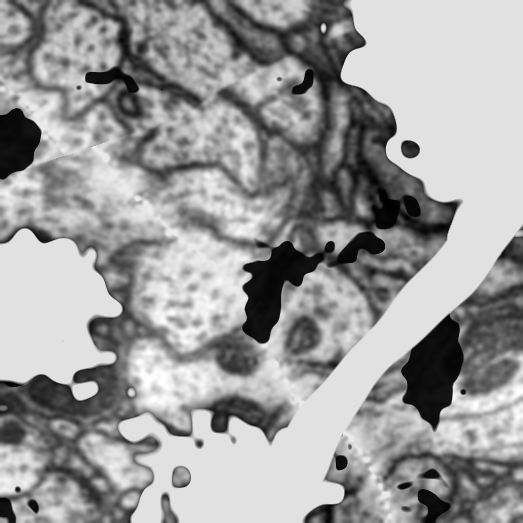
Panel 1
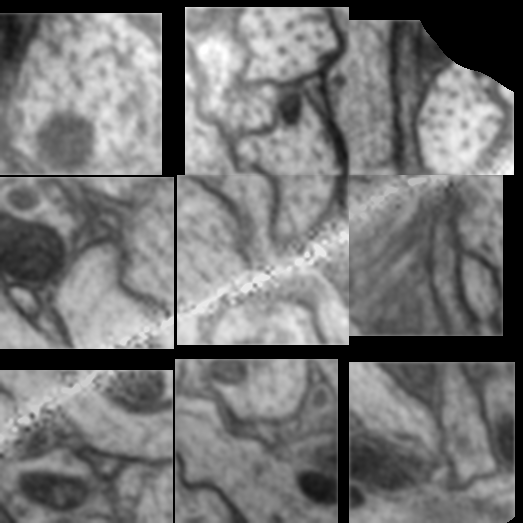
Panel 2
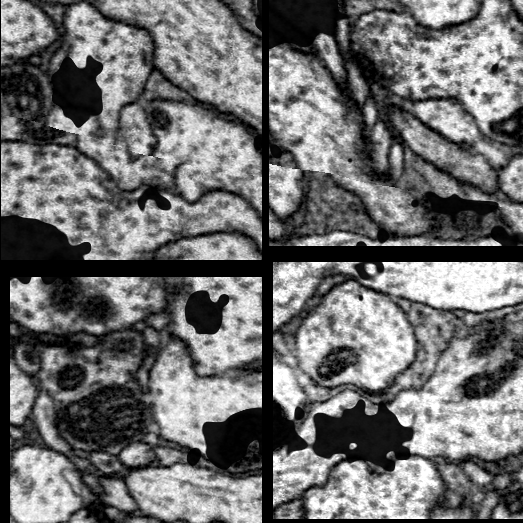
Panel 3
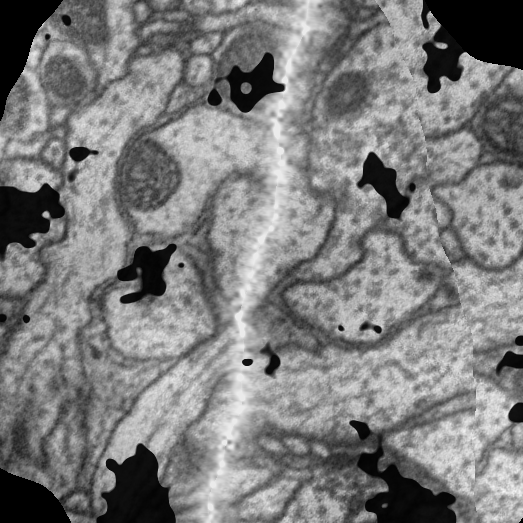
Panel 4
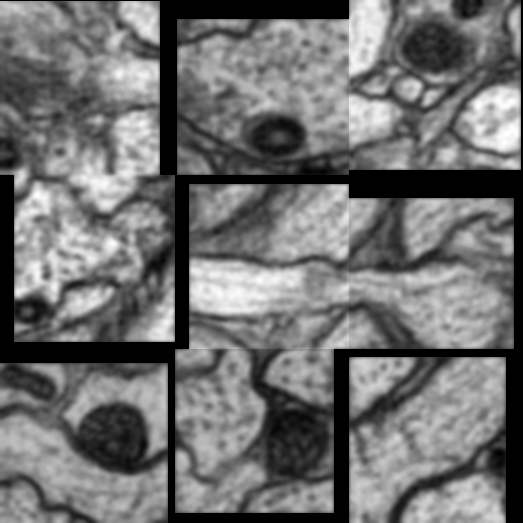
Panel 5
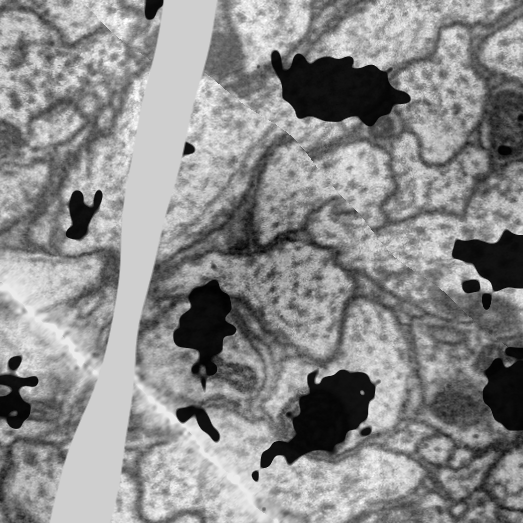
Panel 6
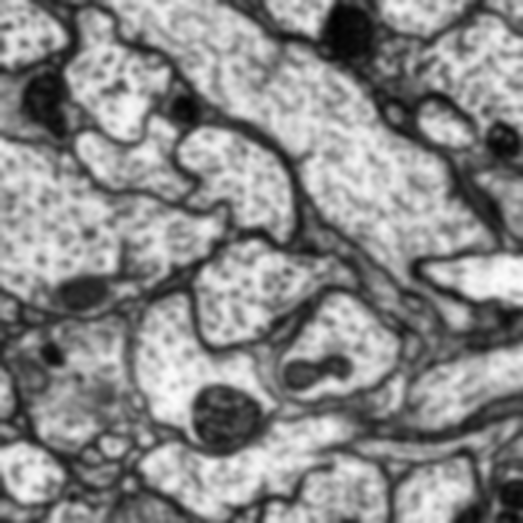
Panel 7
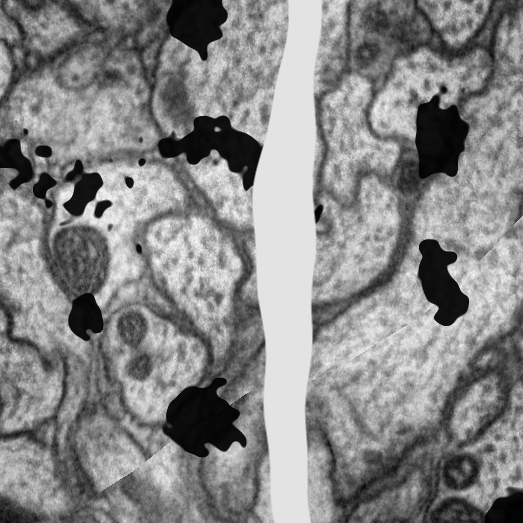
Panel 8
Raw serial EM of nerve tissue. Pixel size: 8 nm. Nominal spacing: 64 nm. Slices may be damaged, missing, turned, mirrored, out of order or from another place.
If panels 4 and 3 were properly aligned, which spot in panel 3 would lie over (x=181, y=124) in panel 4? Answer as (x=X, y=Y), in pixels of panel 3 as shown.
(x=191, y=442)

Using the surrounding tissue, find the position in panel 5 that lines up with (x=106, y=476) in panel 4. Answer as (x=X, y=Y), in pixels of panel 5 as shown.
(x=210, y=303)

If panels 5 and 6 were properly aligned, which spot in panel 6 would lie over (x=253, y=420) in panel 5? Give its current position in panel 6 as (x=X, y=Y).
(x=473, y=102)

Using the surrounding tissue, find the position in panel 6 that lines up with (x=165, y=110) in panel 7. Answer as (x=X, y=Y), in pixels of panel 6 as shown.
(x=397, y=131)

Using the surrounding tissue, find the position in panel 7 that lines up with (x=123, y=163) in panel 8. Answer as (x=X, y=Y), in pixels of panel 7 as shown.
(x=138, y=348)

